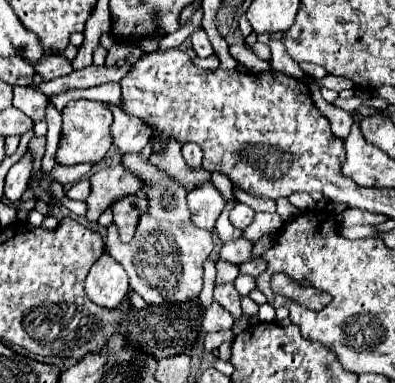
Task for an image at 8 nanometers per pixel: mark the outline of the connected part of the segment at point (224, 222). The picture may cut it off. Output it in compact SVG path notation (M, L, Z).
M228 203L222 211L222 215L218 217L216 221L216 233L222 241L230 241L230 239L238 239L242 235L240 229L236 229L232 223L230 223L229 214L230 211L235 207L236 203Z

